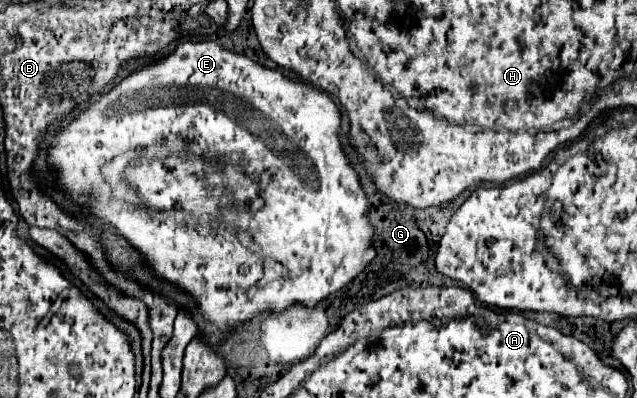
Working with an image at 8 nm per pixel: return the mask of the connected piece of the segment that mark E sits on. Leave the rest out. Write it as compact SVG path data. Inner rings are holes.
M188 40L178 44L168 58L130 74L120 86L112 88L72 120L48 148L48 162L58 170L58 188L70 194L72 200L90 206L94 216L120 230L120 234L146 256L148 266L158 276L182 286L198 300L202 314L214 324L214 328L228 330L250 320L248 308L240 308L242 294L236 290L256 284L251 282L250 252L238 238L242 228L236 224L224 224L222 220L190 228L178 220L152 220L152 210L144 208L144 204L112 202L110 192L104 188L100 178L100 168L120 154L142 154L150 146L166 144L166 134L178 134L186 150L200 150L208 160L214 160L220 166L230 164L254 182L258 182L270 166L276 166L276 192L266 192L264 208L252 214L246 232L264 258L272 256L282 266L282 274L276 278L276 310L284 310L294 302L314 306L358 276L376 256L376 250L372 248L368 200L356 172L350 168L340 148L340 112L326 93L314 86L294 82L276 70L266 70L246 56L224 50L216 42ZM272 104L276 120L264 120L264 116L272 116Z

